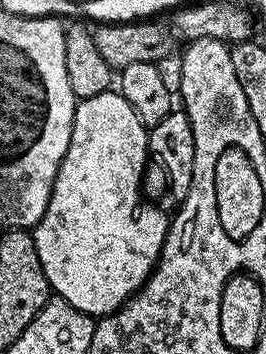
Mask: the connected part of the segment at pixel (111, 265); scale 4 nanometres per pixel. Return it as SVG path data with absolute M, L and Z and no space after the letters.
M107 91L100 95L81 98L74 106L74 122L72 123L72 135L68 143L68 151L60 163L60 171L54 180L52 195L48 199L48 207L44 211L41 221L34 226L32 232L36 243L36 255L40 255L40 267L44 267L44 275L51 290L57 296L62 297L72 307L79 309L81 313L87 313L89 317L101 319L109 313L114 313L122 305L125 305L153 273L158 264L158 256L164 247L166 233L170 229L171 218L166 217L162 209L157 209L150 201L142 201L142 176L146 173L146 161L148 162L148 129L142 124L141 119L132 111L128 99L122 97L121 92Z

